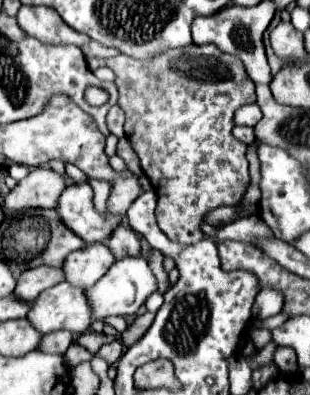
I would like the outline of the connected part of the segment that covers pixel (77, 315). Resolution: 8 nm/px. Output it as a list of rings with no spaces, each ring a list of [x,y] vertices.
[[[60,282],[48,290],[44,290],[28,312],[28,320],[40,334],[48,334],[54,330],[72,330],[72,334],[82,334],[90,328],[92,316],[90,306],[86,302],[84,290],[74,288],[68,282]]]

